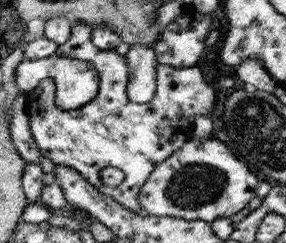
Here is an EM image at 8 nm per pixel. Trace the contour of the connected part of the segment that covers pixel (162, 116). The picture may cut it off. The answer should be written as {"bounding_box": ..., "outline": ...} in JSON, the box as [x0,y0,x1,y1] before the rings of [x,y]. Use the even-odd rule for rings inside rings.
{"bounding_box":[29,21,217,214],"outline":[[[77,21],[71,41],[60,46],[57,55],[91,58],[101,74],[100,95],[89,105],[81,109],[67,111],[57,103],[58,83],[50,77],[41,82],[40,87],[30,94],[29,112],[31,127],[43,155],[49,157],[55,165],[66,165],[81,172],[91,183],[94,183],[105,195],[112,197],[117,203],[129,208],[136,214],[141,211],[139,195],[145,182],[148,181],[157,165],[164,162],[180,150],[185,143],[194,137],[194,122],[200,117],[215,113],[217,89],[209,85],[199,66],[179,68],[165,64],[156,65],[156,93],[149,103],[141,104],[128,100],[128,59],[119,55],[117,50],[102,50],[94,42],[94,27],[88,23]],[[104,167],[118,167],[124,171],[125,180],[119,186],[111,188],[101,181],[101,170]]]}

